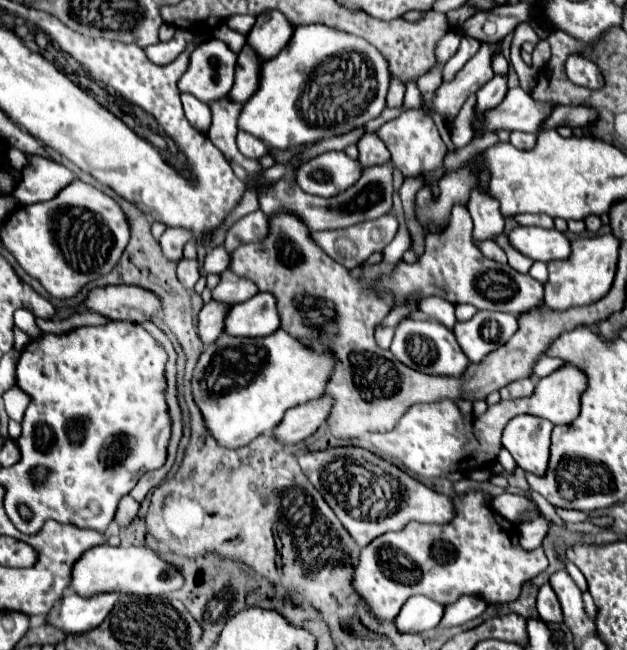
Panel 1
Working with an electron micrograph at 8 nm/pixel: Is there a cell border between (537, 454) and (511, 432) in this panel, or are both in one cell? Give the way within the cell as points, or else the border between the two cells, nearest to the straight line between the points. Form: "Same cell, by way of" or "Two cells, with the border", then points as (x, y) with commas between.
Same cell, by way of (524, 441)

